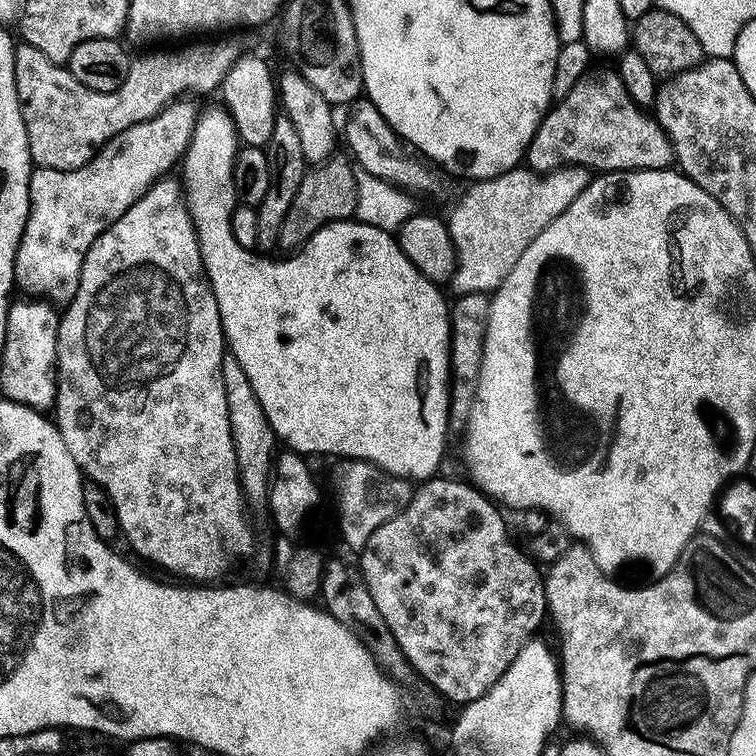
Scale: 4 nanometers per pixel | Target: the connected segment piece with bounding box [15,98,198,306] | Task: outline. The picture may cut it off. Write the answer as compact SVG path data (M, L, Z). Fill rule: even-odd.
M181 98L168 105L154 118L138 122L122 134L118 134L92 159L82 166L70 170L54 170L53 168L36 168L29 178L29 217L26 218L24 233L16 256L15 287L21 293L32 298L43 298L56 306L66 306L74 298L78 290L78 282L82 274L82 262L90 250L90 246L106 229L113 224L146 190L156 183L183 157L194 132L198 108L191 104L191 99Z

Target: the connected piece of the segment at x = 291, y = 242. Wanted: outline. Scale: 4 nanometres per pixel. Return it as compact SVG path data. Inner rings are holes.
M333 154L326 160L313 163L305 171L301 186L298 188L286 218L282 218L279 247L284 250L295 250L301 247L322 226L339 220L350 220L356 215L358 206L358 189L355 186L353 161L347 155Z

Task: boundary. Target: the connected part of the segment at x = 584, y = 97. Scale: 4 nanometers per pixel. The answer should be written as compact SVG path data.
M619 71L584 73L580 81L564 97L555 101L554 107L542 118L534 138L528 144L526 164L533 172L553 172L555 168L587 168L596 174L605 172L637 172L638 170L658 170L672 168L674 157L672 144L658 123L655 115L648 116L641 105L634 102L632 94L626 90Z

